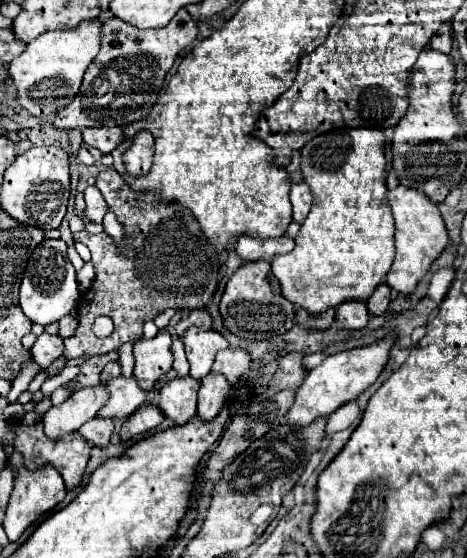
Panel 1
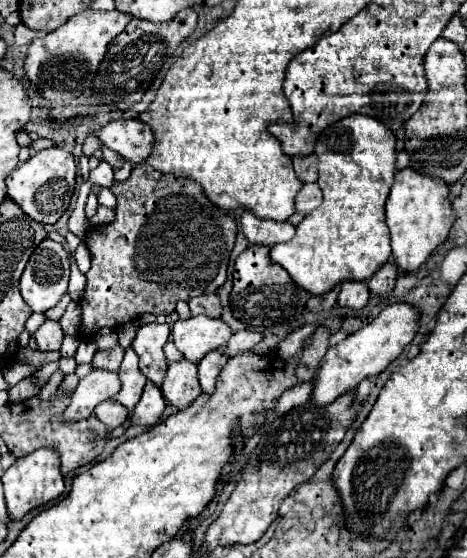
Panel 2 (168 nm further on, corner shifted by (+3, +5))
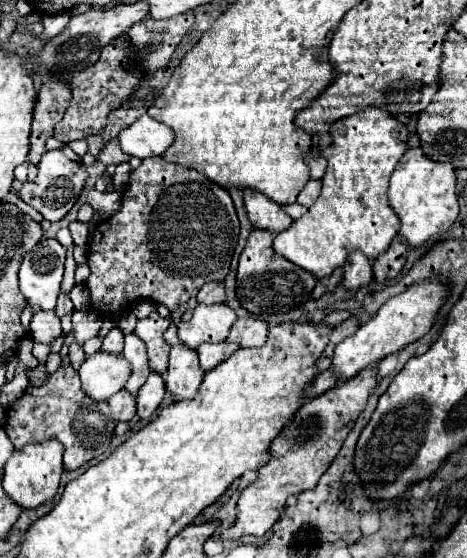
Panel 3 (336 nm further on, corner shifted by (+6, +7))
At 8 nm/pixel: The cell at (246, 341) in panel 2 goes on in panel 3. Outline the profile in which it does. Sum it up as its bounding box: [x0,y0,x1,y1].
[227,319,267,347]

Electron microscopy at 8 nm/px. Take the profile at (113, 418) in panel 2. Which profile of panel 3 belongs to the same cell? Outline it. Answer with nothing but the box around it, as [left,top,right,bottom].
[109,391,137,421]

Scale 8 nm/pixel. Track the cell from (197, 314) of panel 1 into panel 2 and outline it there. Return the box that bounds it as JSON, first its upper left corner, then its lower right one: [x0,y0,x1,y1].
[188,293,222,317]

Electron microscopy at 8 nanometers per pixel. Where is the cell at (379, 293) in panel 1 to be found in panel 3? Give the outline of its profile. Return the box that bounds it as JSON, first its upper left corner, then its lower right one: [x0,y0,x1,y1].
[373,235,409,283]

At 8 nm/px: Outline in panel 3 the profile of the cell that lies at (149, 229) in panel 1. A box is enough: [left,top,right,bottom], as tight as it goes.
[87,157,239,315]

